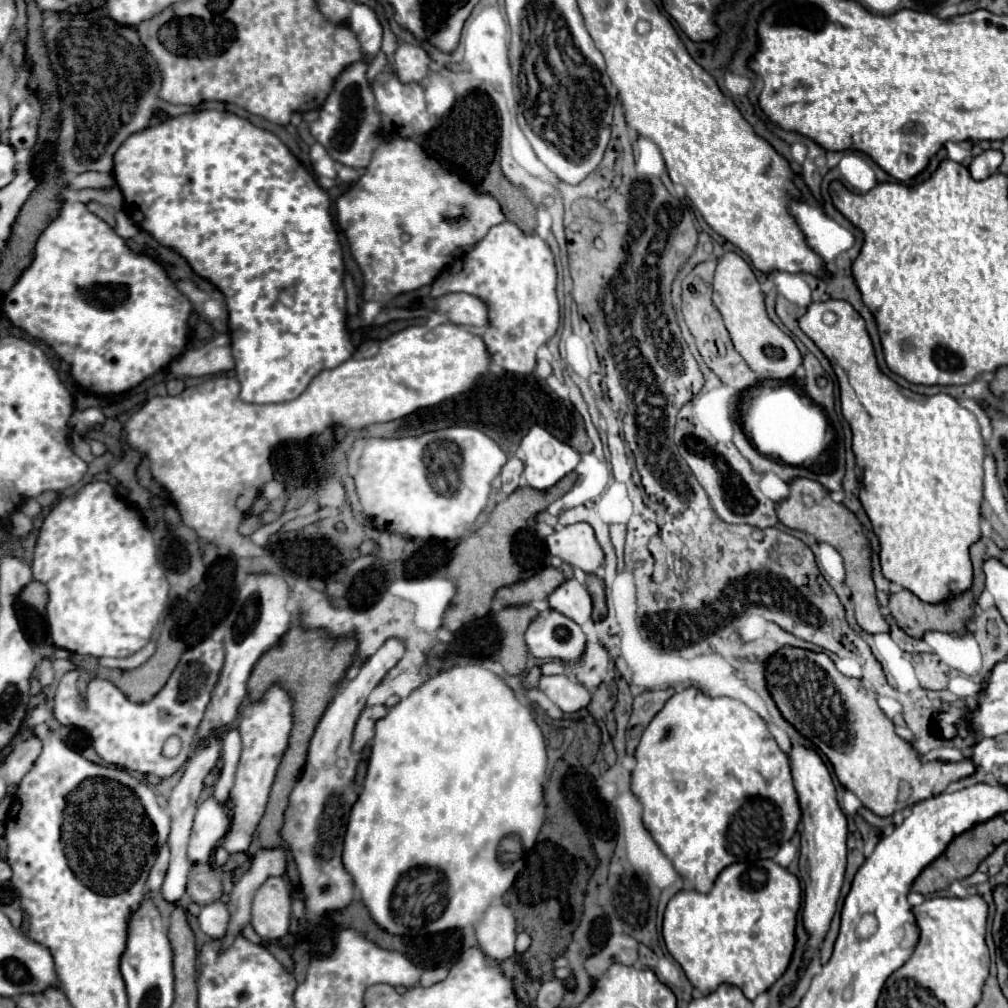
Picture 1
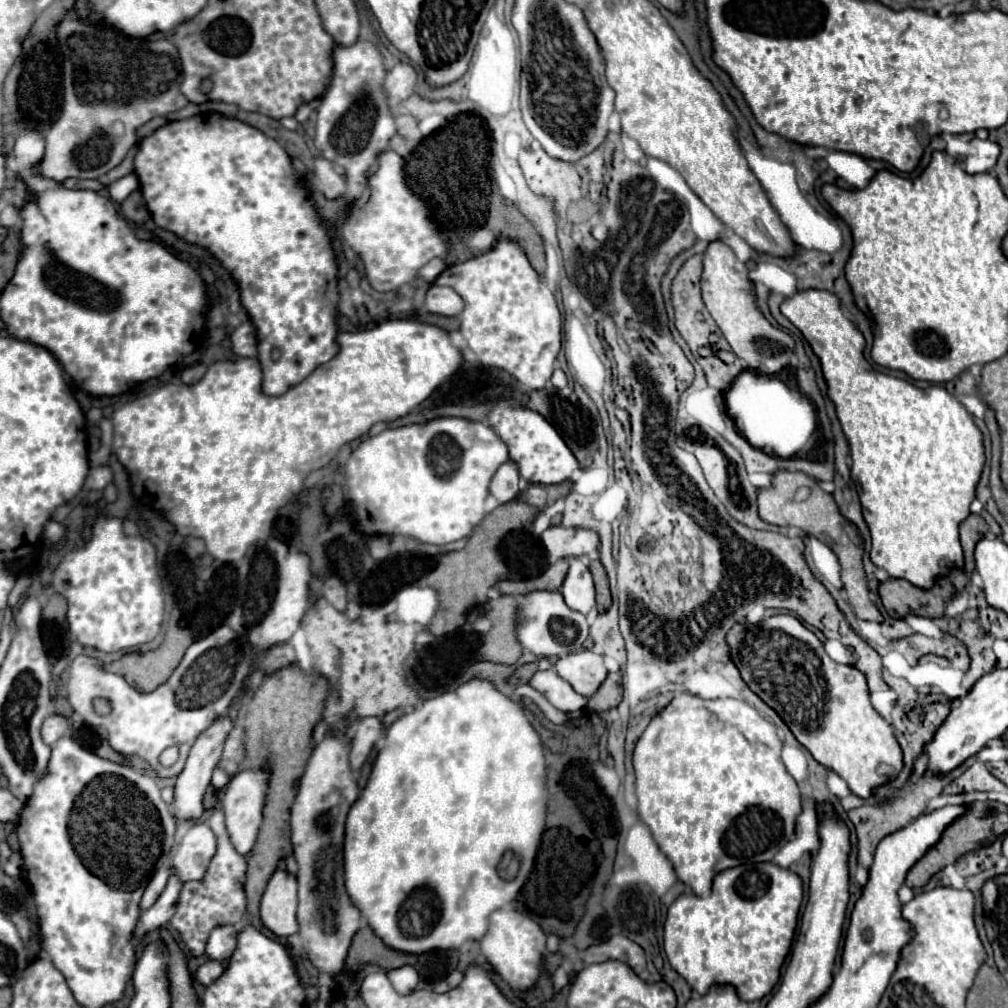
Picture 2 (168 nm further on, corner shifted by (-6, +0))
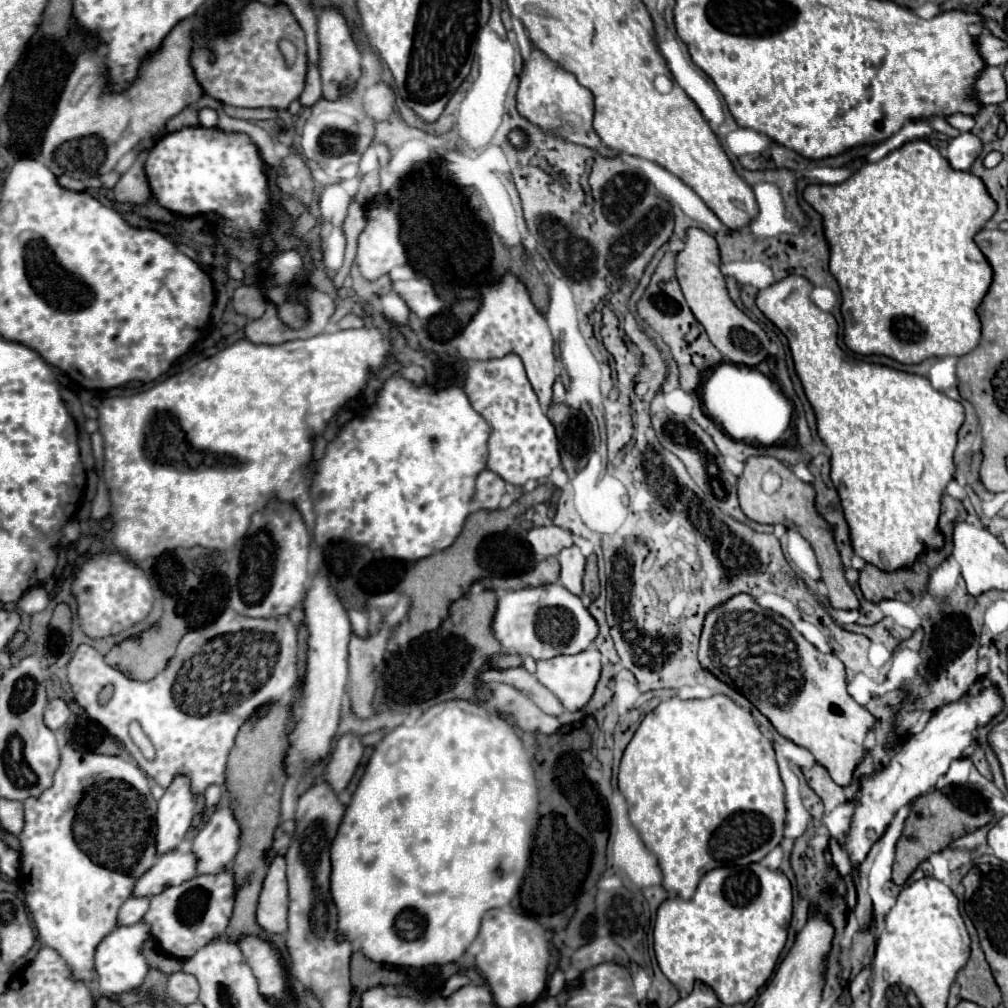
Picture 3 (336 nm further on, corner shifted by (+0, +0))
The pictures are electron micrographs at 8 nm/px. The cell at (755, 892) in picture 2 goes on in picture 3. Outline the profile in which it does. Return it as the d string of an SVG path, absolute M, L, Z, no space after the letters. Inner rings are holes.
M761 863L747 867L717 867L701 879L693 899L667 899L659 905L653 929L653 949L663 975L677 987L681 998L689 995L693 981L709 985L725 1005L747 1003L769 981L787 941L793 913L793 891L781 871L771 871Z

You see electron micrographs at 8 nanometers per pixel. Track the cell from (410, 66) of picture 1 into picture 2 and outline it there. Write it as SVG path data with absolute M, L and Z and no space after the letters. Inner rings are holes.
M397 63L385 77L385 93L389 97L399 97L399 99L407 99L417 83L417 71L411 63Z

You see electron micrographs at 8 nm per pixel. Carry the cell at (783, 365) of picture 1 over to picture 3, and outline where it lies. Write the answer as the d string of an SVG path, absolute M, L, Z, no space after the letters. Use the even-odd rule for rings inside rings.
M693 227L687 229L683 241L685 241L685 247L675 257L675 273L687 305L691 307L695 319L705 327L709 341L723 353L723 357L727 357L731 363L755 367L767 357L769 337L755 321L751 321L731 301L725 289L725 277L719 269L721 259L719 259L717 241L709 233Z

